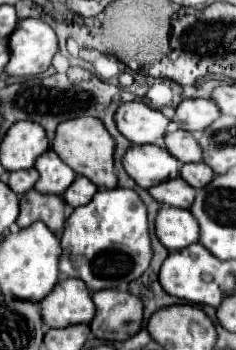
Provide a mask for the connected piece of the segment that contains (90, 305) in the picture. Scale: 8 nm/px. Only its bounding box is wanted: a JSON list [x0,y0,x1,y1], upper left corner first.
[40,278,96,328]

